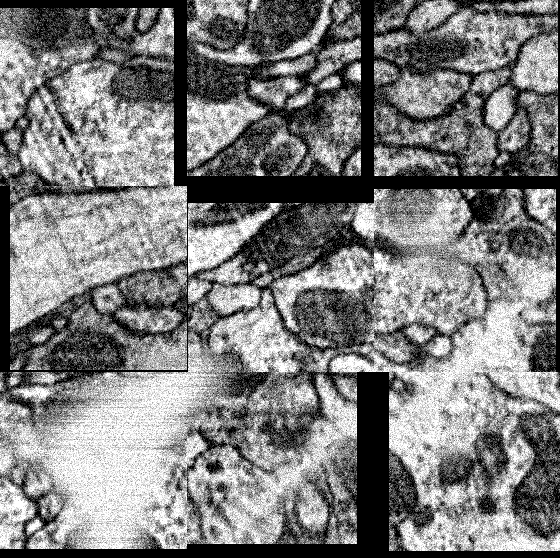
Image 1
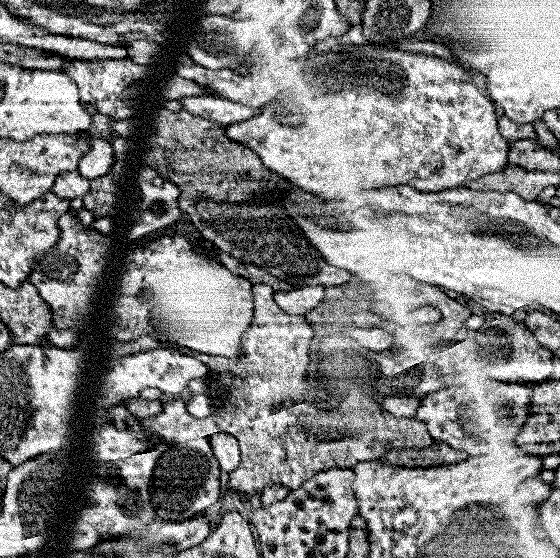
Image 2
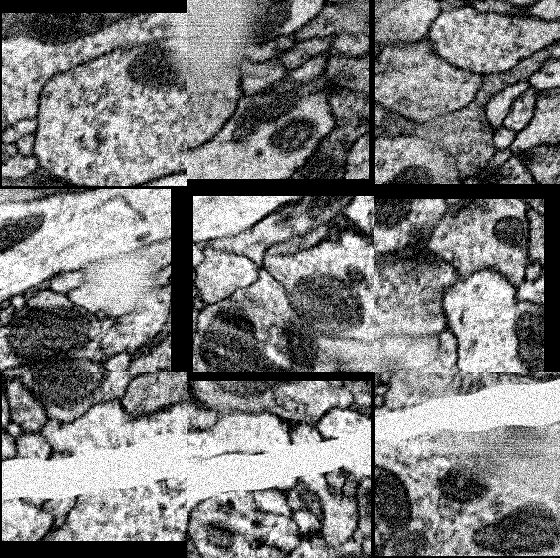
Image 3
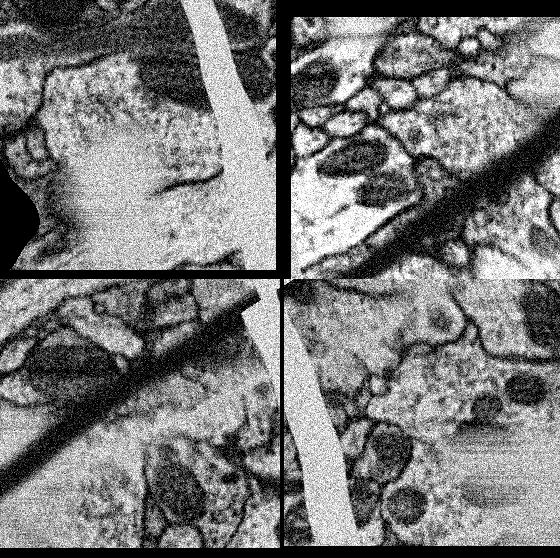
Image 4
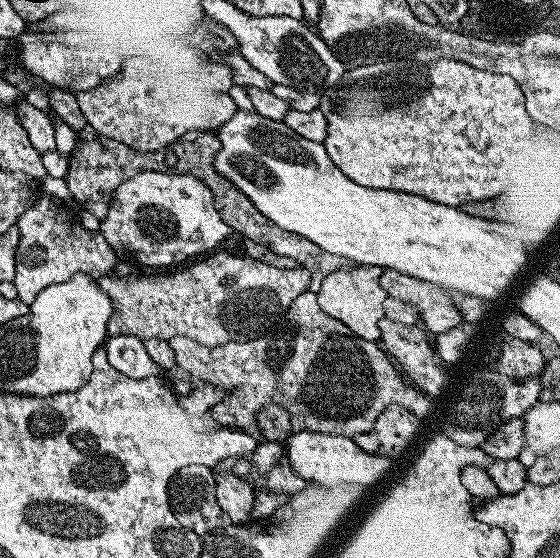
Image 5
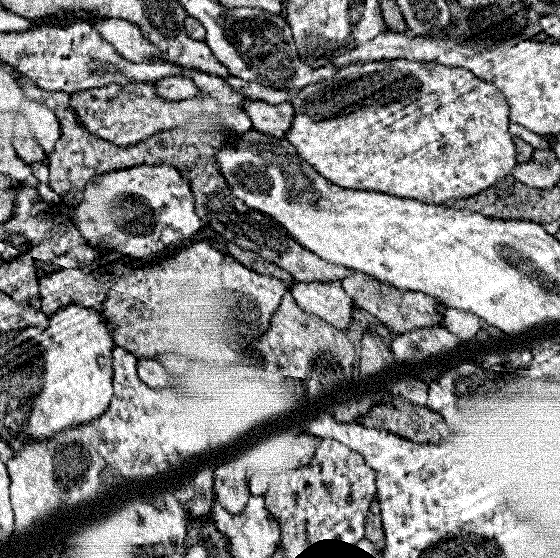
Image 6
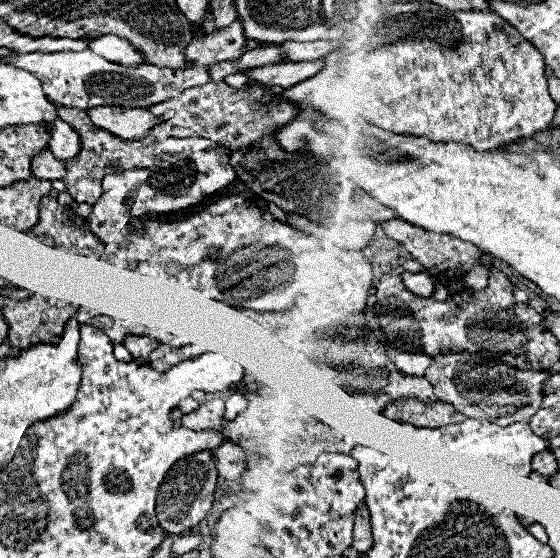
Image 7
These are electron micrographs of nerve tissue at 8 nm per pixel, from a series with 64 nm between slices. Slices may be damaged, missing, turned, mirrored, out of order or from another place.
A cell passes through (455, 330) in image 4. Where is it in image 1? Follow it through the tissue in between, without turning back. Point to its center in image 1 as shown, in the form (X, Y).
(439, 346)

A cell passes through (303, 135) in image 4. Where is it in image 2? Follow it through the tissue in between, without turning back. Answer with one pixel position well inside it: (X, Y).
(222, 111)

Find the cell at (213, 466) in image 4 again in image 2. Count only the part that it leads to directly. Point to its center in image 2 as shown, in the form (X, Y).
(301, 538)

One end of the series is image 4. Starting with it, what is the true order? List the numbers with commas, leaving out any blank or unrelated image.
4, 5, 3, 6, 1, 7, 2

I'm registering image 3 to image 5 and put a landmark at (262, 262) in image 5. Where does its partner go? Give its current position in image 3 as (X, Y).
(313, 248)

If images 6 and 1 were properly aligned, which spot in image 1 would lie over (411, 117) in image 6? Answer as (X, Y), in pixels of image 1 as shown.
(126, 112)

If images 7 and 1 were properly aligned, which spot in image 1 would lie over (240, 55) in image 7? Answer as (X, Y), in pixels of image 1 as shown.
(324, 57)

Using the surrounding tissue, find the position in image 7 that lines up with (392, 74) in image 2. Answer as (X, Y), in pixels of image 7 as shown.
(454, 31)

